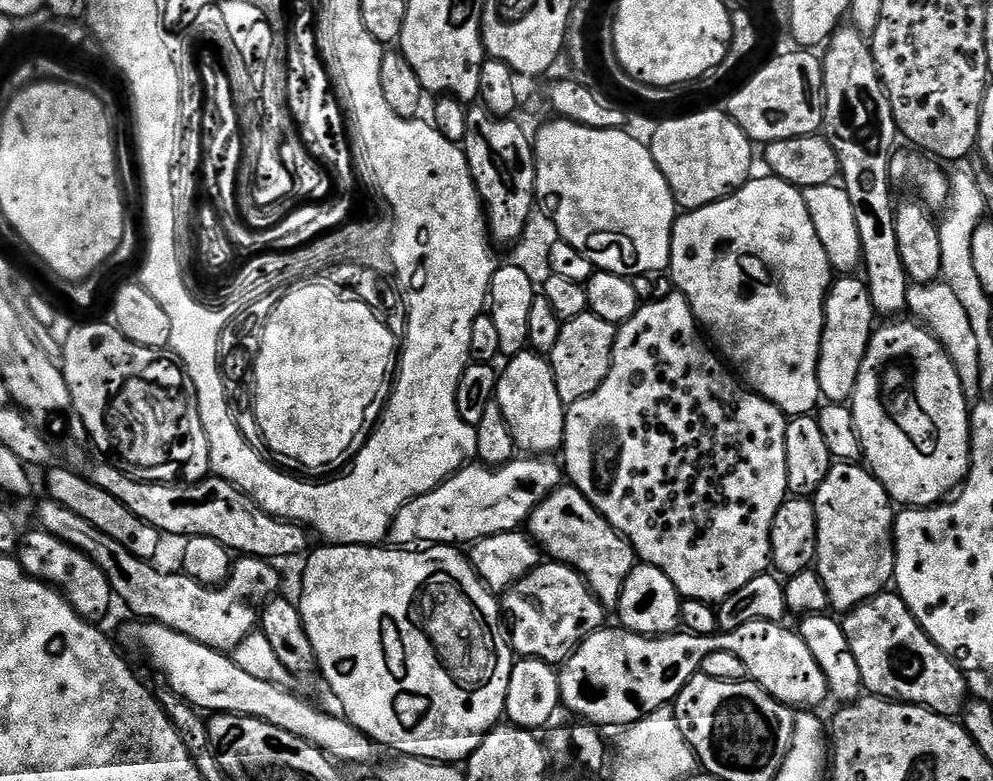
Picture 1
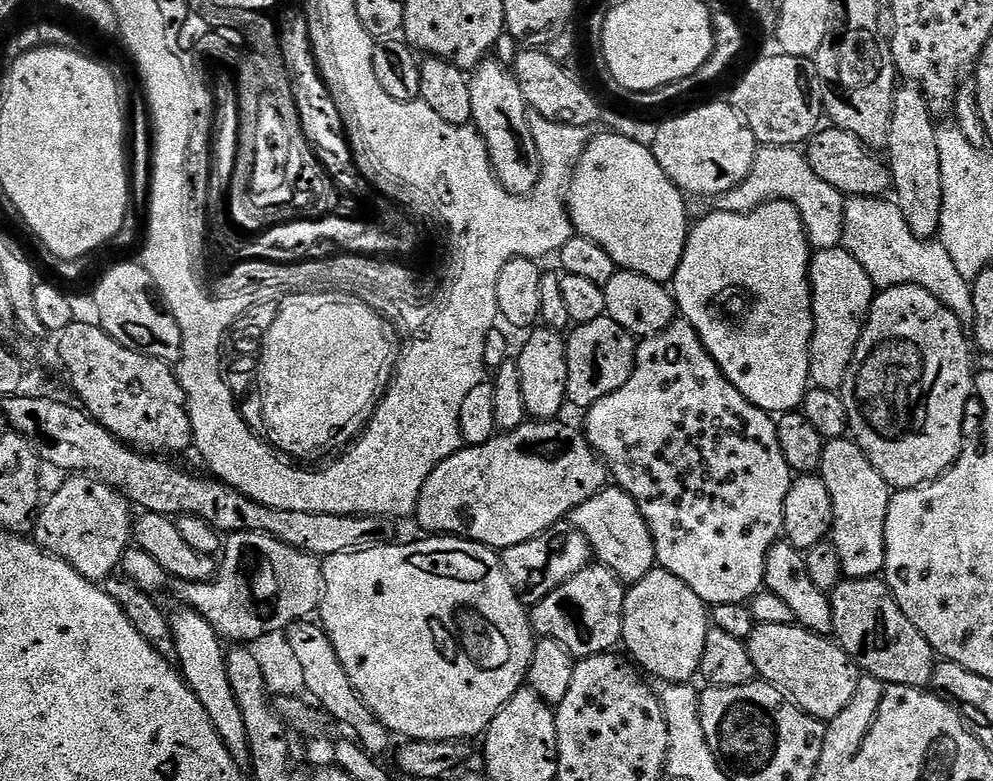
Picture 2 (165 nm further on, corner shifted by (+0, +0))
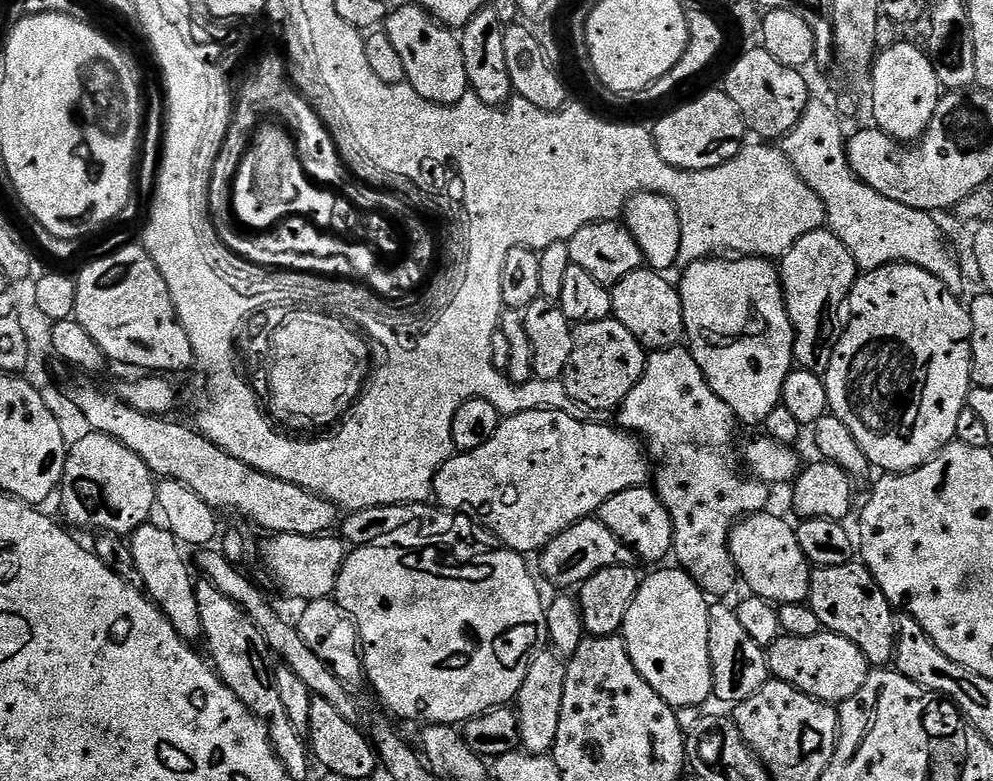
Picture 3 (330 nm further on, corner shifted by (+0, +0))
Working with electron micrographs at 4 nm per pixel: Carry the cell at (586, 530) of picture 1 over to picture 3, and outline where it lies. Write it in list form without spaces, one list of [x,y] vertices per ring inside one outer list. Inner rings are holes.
[[[641,486],[622,490],[614,494],[600,508],[598,519],[604,523],[606,530],[614,534],[631,550],[641,561],[656,566],[673,555],[674,549],[672,539],[674,538],[674,526],[672,525],[672,515],[666,510],[666,506],[660,501],[651,487]],[[660,560],[660,561],[659,561]]]

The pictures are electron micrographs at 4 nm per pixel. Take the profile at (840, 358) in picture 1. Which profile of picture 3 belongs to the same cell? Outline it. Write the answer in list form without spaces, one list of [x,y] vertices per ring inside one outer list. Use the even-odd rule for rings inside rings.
[[[821,230],[798,238],[798,242],[794,242],[794,246],[790,246],[790,250],[784,253],[778,267],[780,269],[780,285],[784,288],[786,310],[790,314],[790,322],[796,331],[795,363],[803,371],[822,374],[830,366],[832,351],[836,349],[836,341],[840,339],[842,331],[840,308],[842,312],[848,296],[856,284],[858,269],[854,258],[850,254],[850,250],[846,250],[846,246],[842,246],[842,242],[832,231]]]

